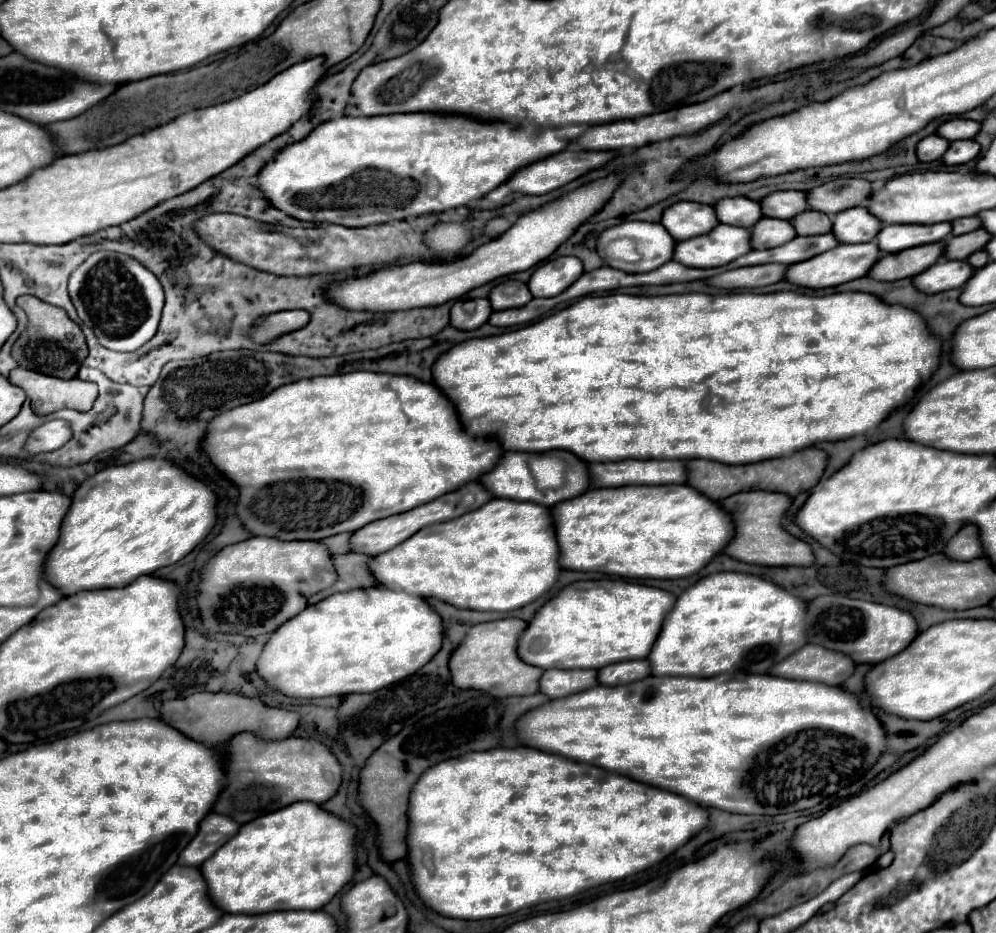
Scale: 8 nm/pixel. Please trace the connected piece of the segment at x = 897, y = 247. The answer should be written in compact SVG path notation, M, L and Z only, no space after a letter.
M949 223L935 225L883 225L877 233L877 245L883 253L899 253L915 245L945 241L951 235Z

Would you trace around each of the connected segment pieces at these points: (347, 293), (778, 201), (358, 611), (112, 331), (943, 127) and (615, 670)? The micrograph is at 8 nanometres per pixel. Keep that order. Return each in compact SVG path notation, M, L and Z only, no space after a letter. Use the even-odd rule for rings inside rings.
M607 177L603 181L589 183L579 187L575 193L567 193L567 197L559 197L535 211L529 211L517 219L517 223L505 231L499 239L493 239L481 247L477 247L471 255L455 261L455 263L409 263L403 267L381 269L373 275L361 279L349 279L345 283L335 285L335 301L345 309L367 309L367 311L401 311L413 307L435 307L451 299L461 299L475 287L481 287L493 279L503 275L511 275L517 271L525 271L539 261L547 259L575 229L585 223L603 201L611 195L611 189L619 185L619 177Z
M773 191L761 201L761 213L765 217L775 217L775 219L791 219L795 213L807 211L807 201L801 191Z
M383 587L335 593L283 623L257 661L259 677L295 699L343 697L383 689L421 669L441 647L441 619L411 593Z
M111 251L93 253L71 273L69 295L79 319L91 327L99 343L111 351L135 351L157 333L163 289L149 269L127 255Z
M949 119L945 123L941 123L937 127L937 135L947 139L947 137L967 137L967 139L973 139L975 133L979 131L979 123L977 121L969 121L969 119Z
M621 661L599 669L599 683L603 685L625 685L647 677L647 661Z

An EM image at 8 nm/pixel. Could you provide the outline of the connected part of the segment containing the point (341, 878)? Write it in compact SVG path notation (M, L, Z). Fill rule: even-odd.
M295 803L275 813L265 813L239 827L237 835L231 837L223 847L219 847L209 861L203 861L199 871L207 883L207 895L217 909L223 913L269 913L269 911L289 911L289 909L321 909L329 903L353 877L355 873L355 851L353 851L355 829L325 813L311 803Z

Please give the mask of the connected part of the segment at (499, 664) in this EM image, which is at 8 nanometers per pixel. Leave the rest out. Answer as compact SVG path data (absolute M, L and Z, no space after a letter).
M501 619L491 623L473 625L459 647L449 659L451 681L457 689L477 689L493 697L511 697L511 695L531 695L539 691L539 677L543 669L525 665L515 651L517 637L527 627L521 619Z

